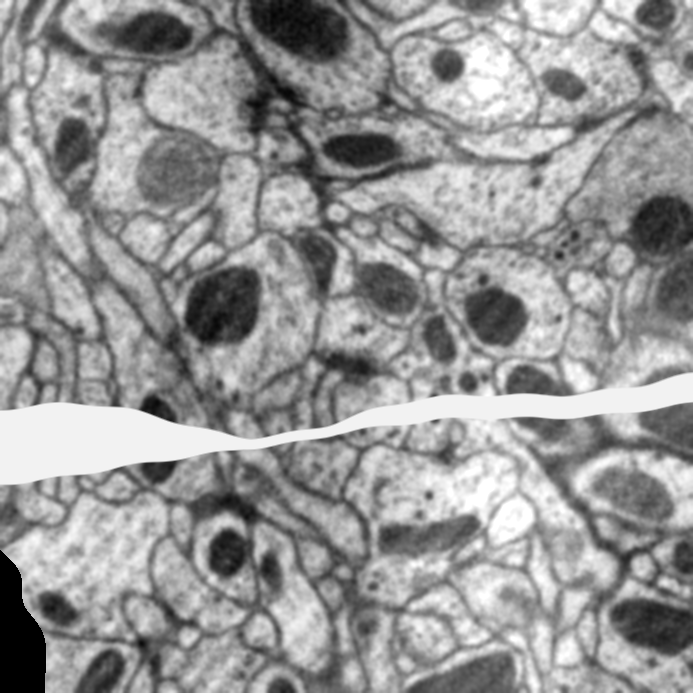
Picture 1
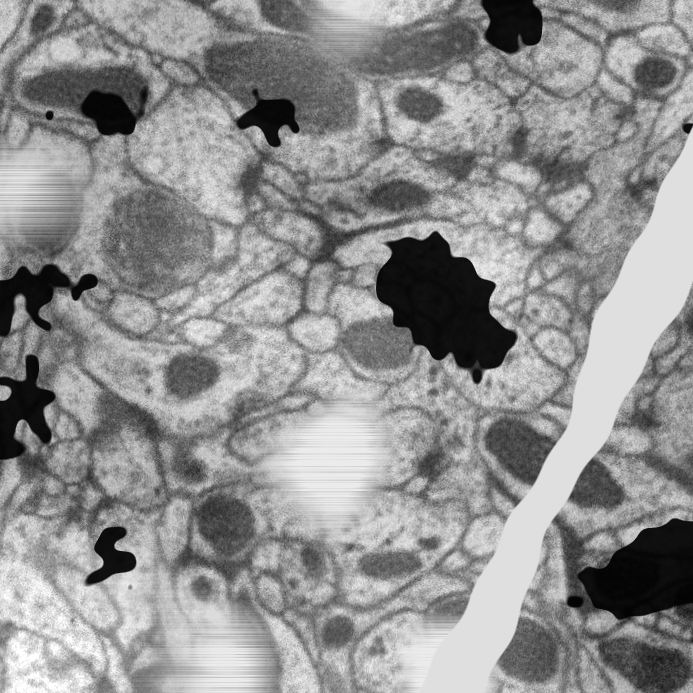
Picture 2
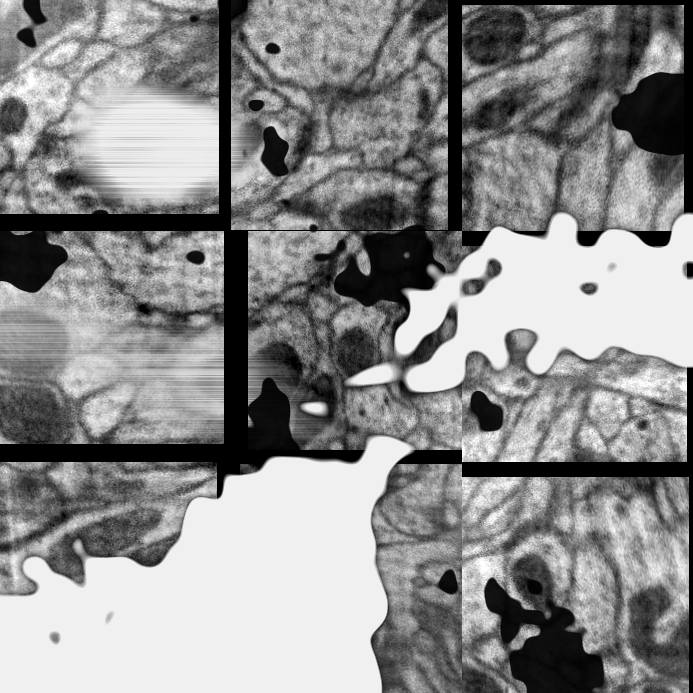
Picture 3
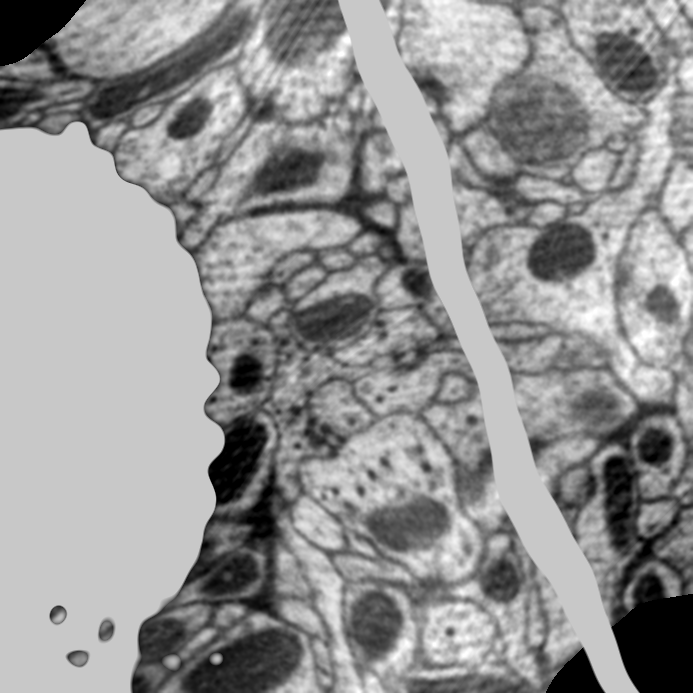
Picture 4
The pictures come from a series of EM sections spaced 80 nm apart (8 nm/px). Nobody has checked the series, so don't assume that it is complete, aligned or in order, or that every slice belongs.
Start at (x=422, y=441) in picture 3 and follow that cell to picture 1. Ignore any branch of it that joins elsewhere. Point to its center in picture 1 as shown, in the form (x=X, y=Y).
(x=323, y=412)

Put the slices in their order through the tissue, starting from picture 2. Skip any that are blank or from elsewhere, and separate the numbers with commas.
2, 4, 1, 3

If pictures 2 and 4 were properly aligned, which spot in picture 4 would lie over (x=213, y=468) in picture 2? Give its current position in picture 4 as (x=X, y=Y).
(x=578, y=352)

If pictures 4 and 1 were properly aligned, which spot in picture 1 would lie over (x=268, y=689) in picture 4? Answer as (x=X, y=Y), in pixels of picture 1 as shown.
(x=652, y=652)

